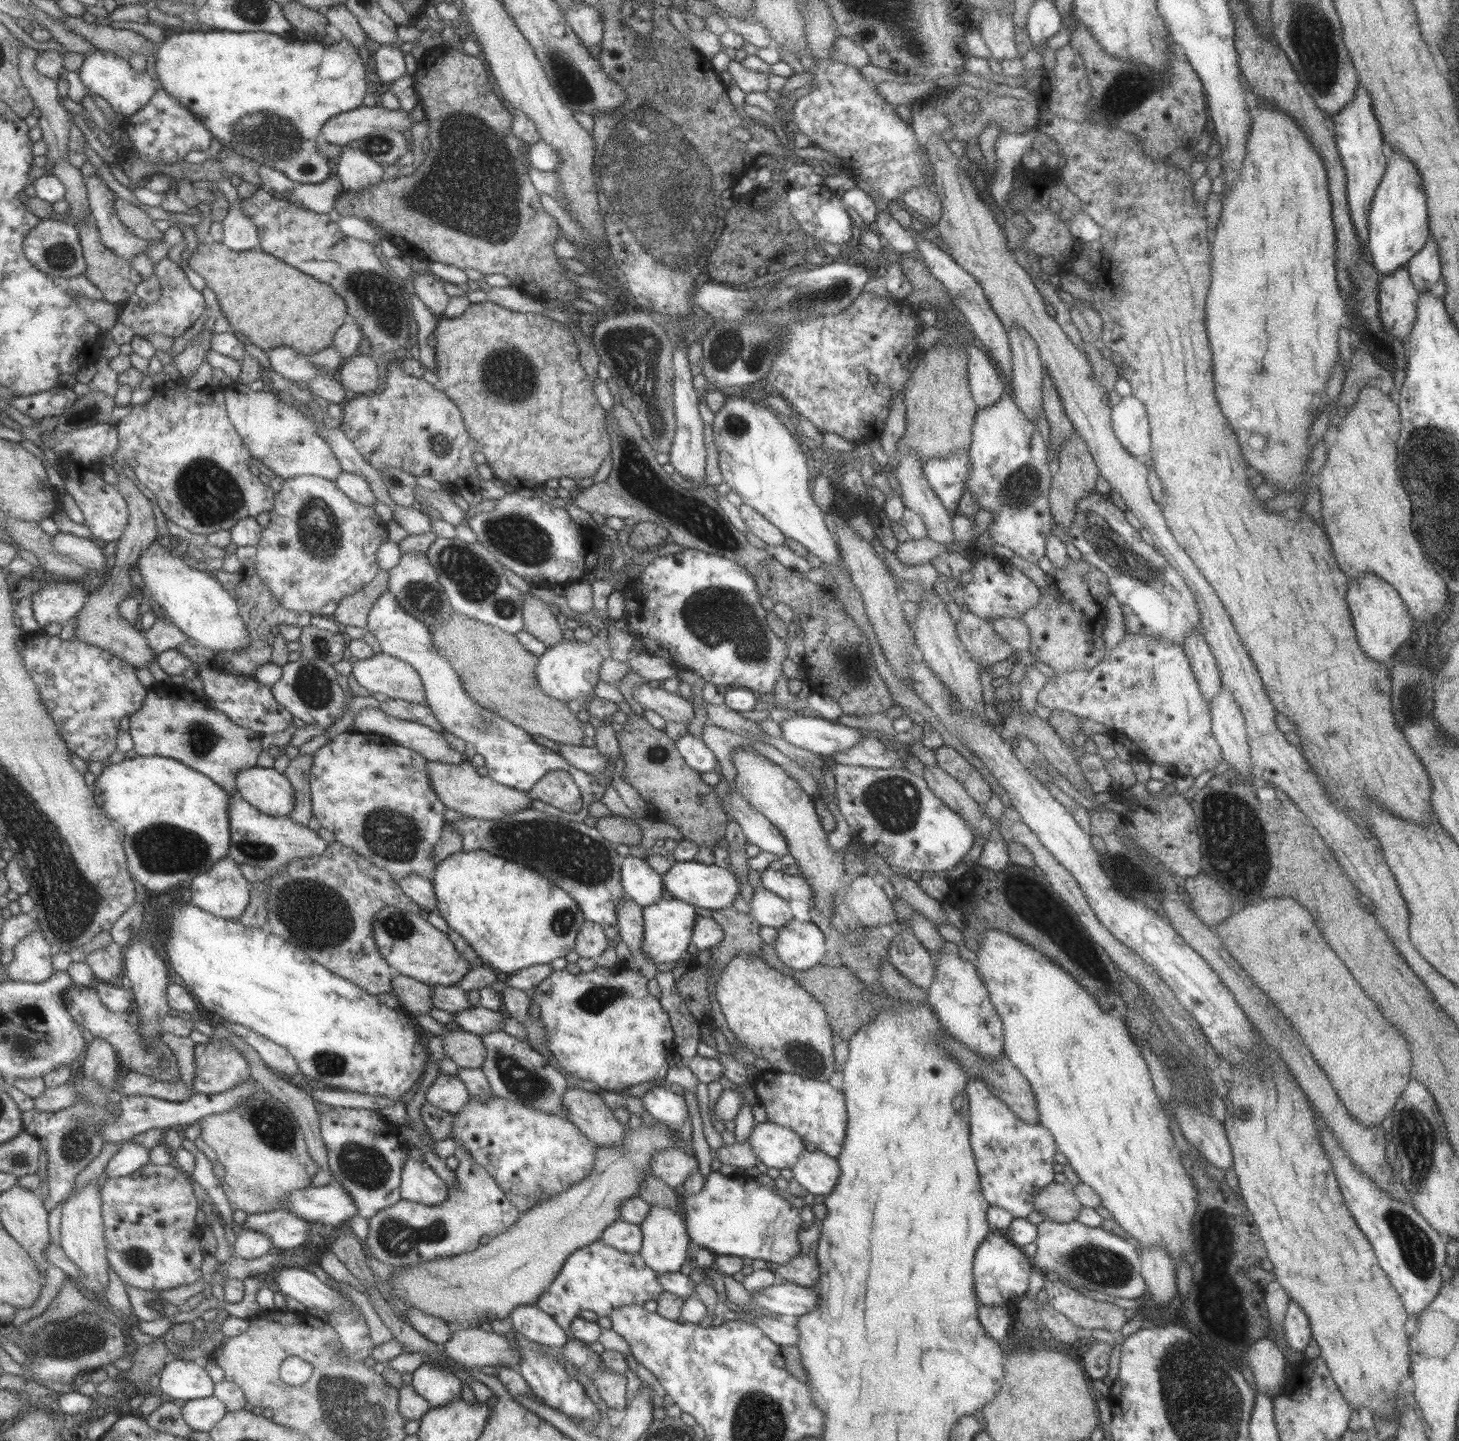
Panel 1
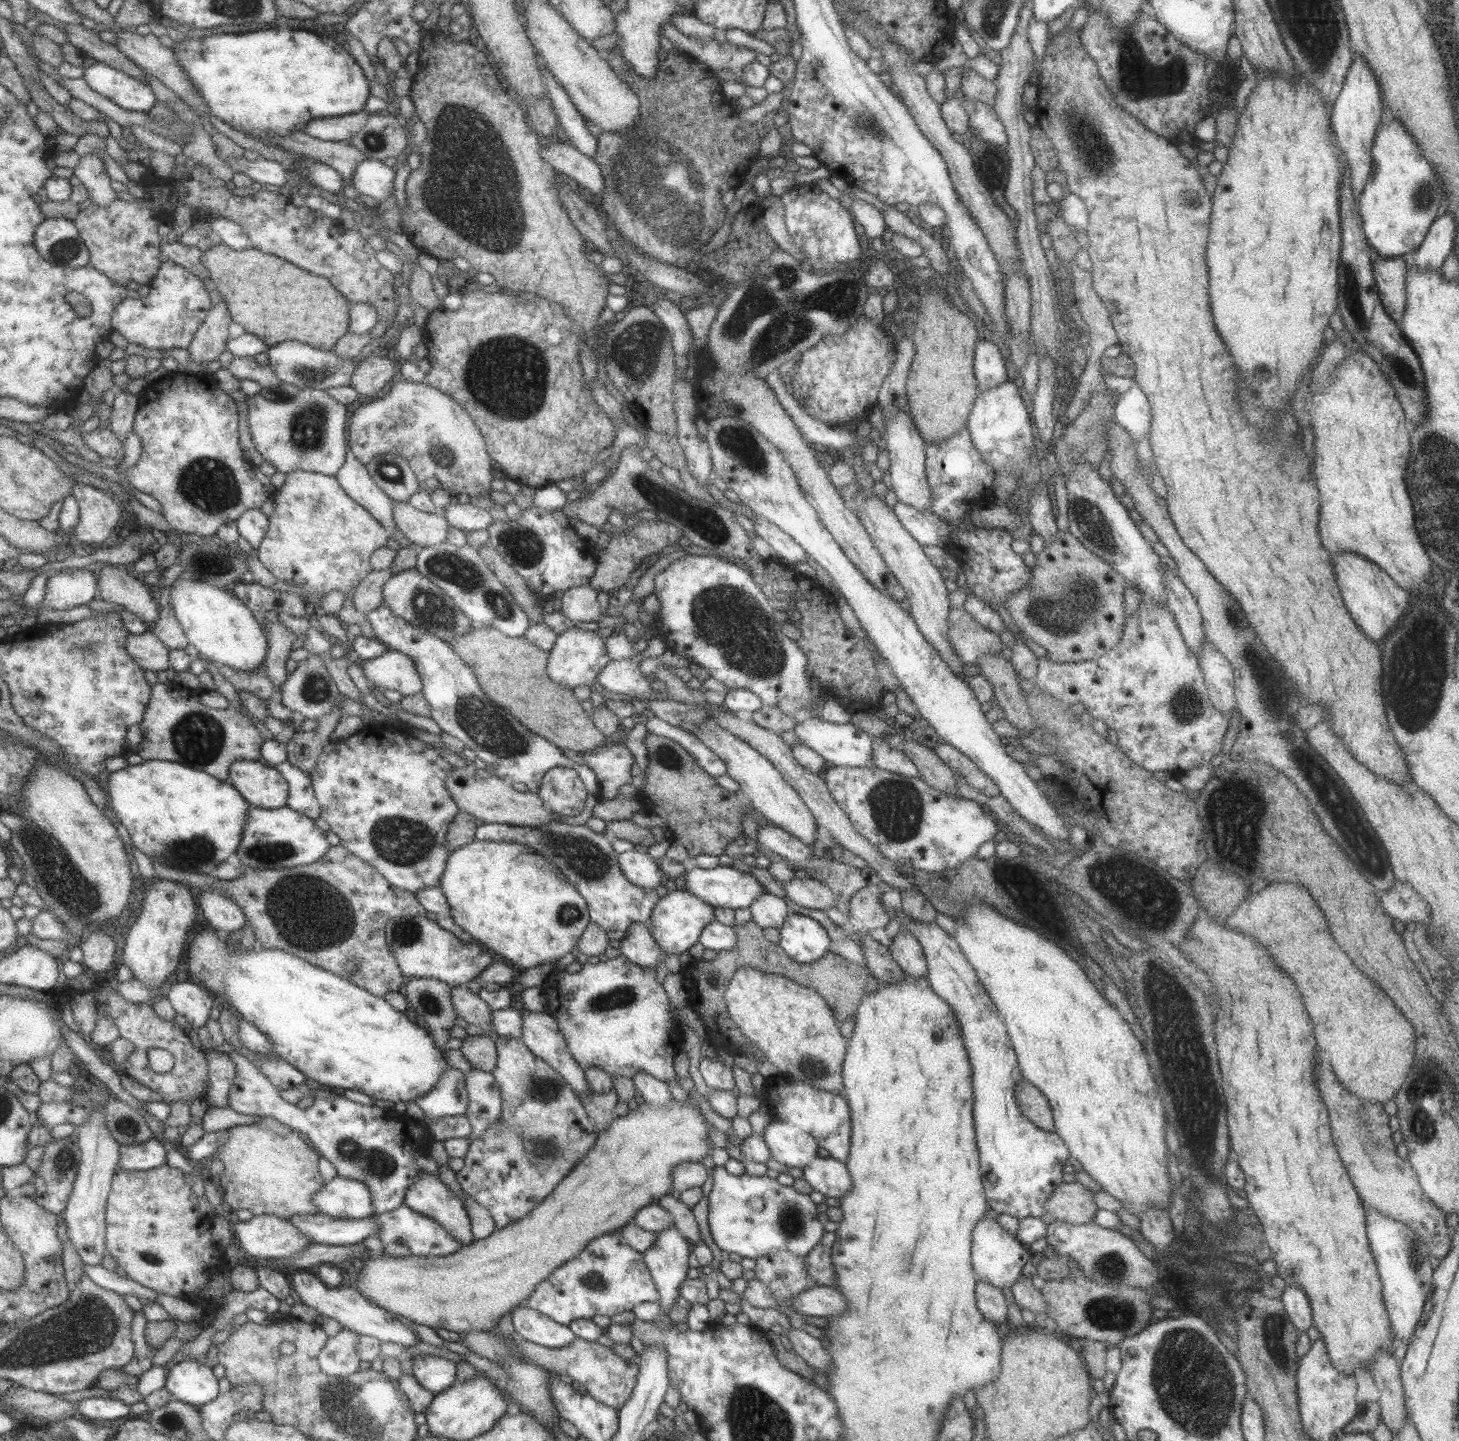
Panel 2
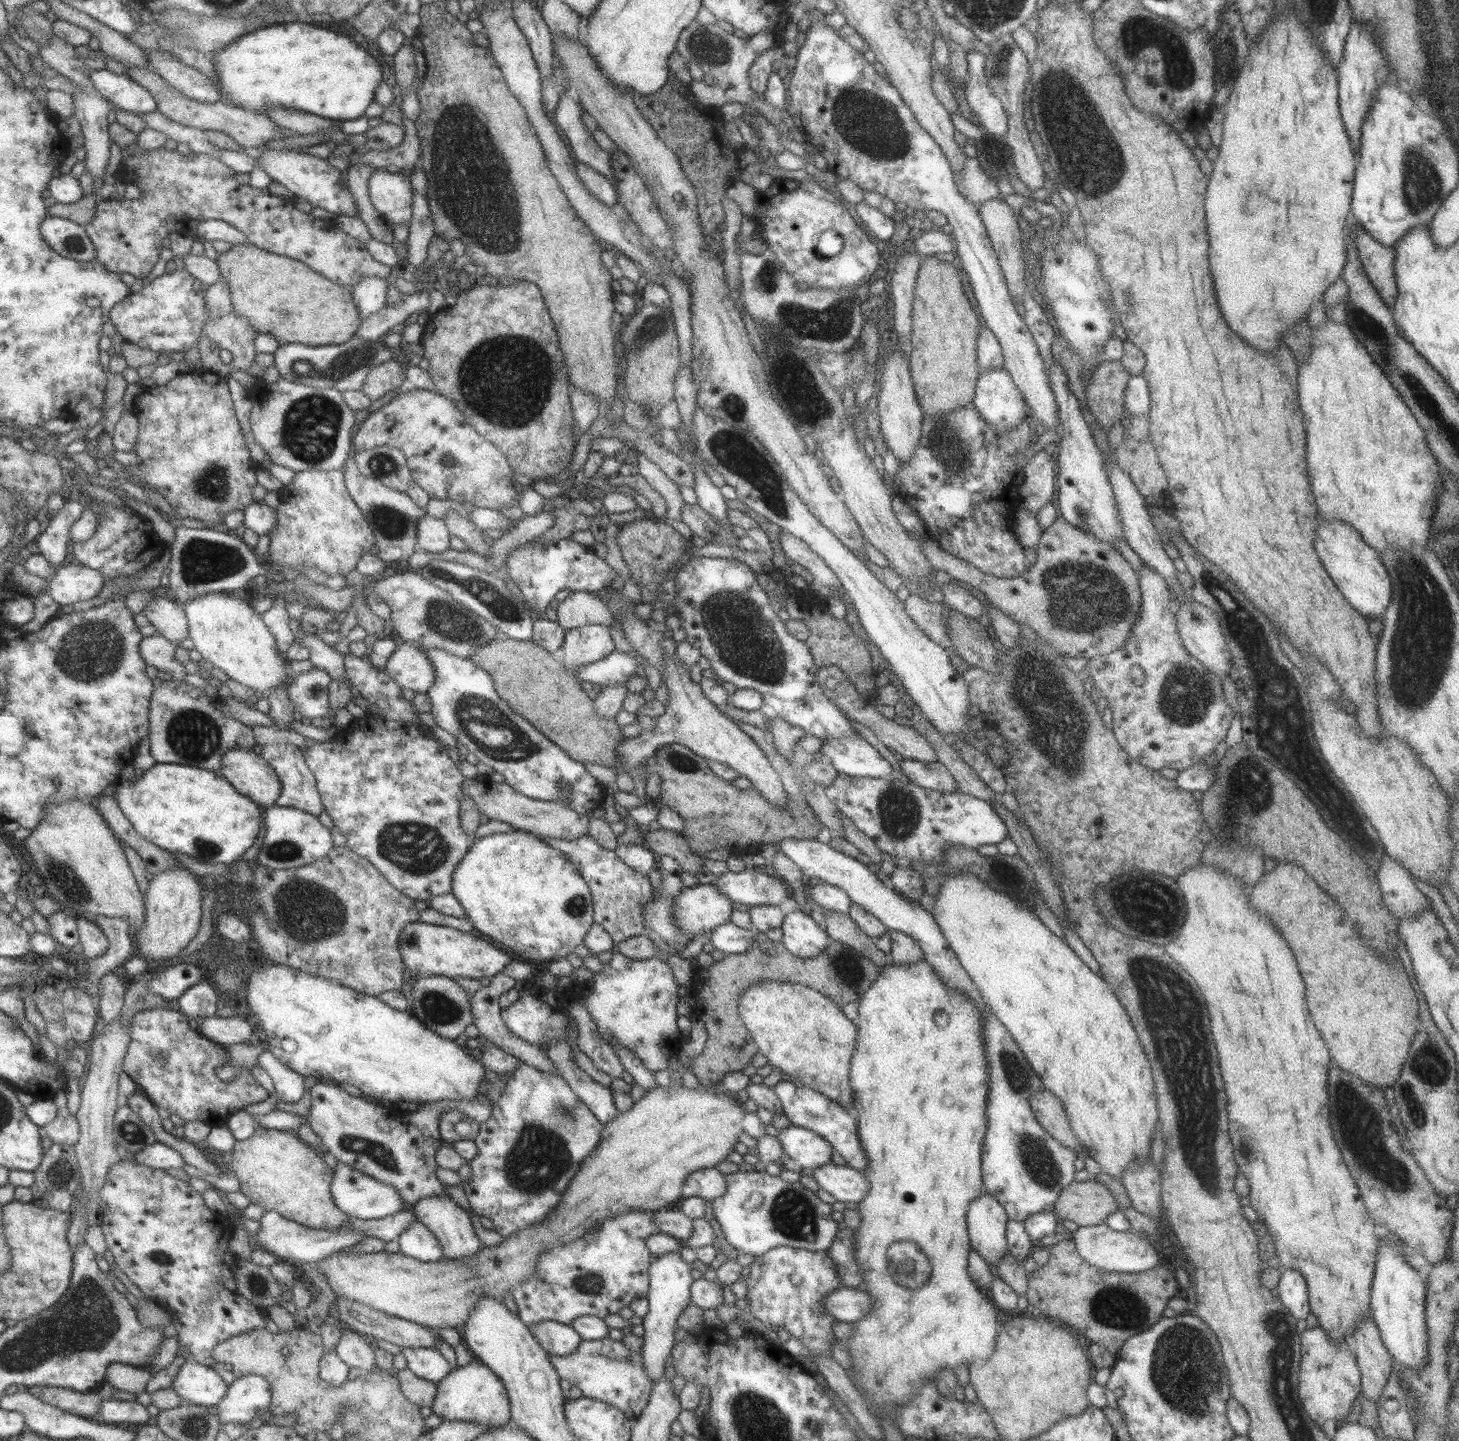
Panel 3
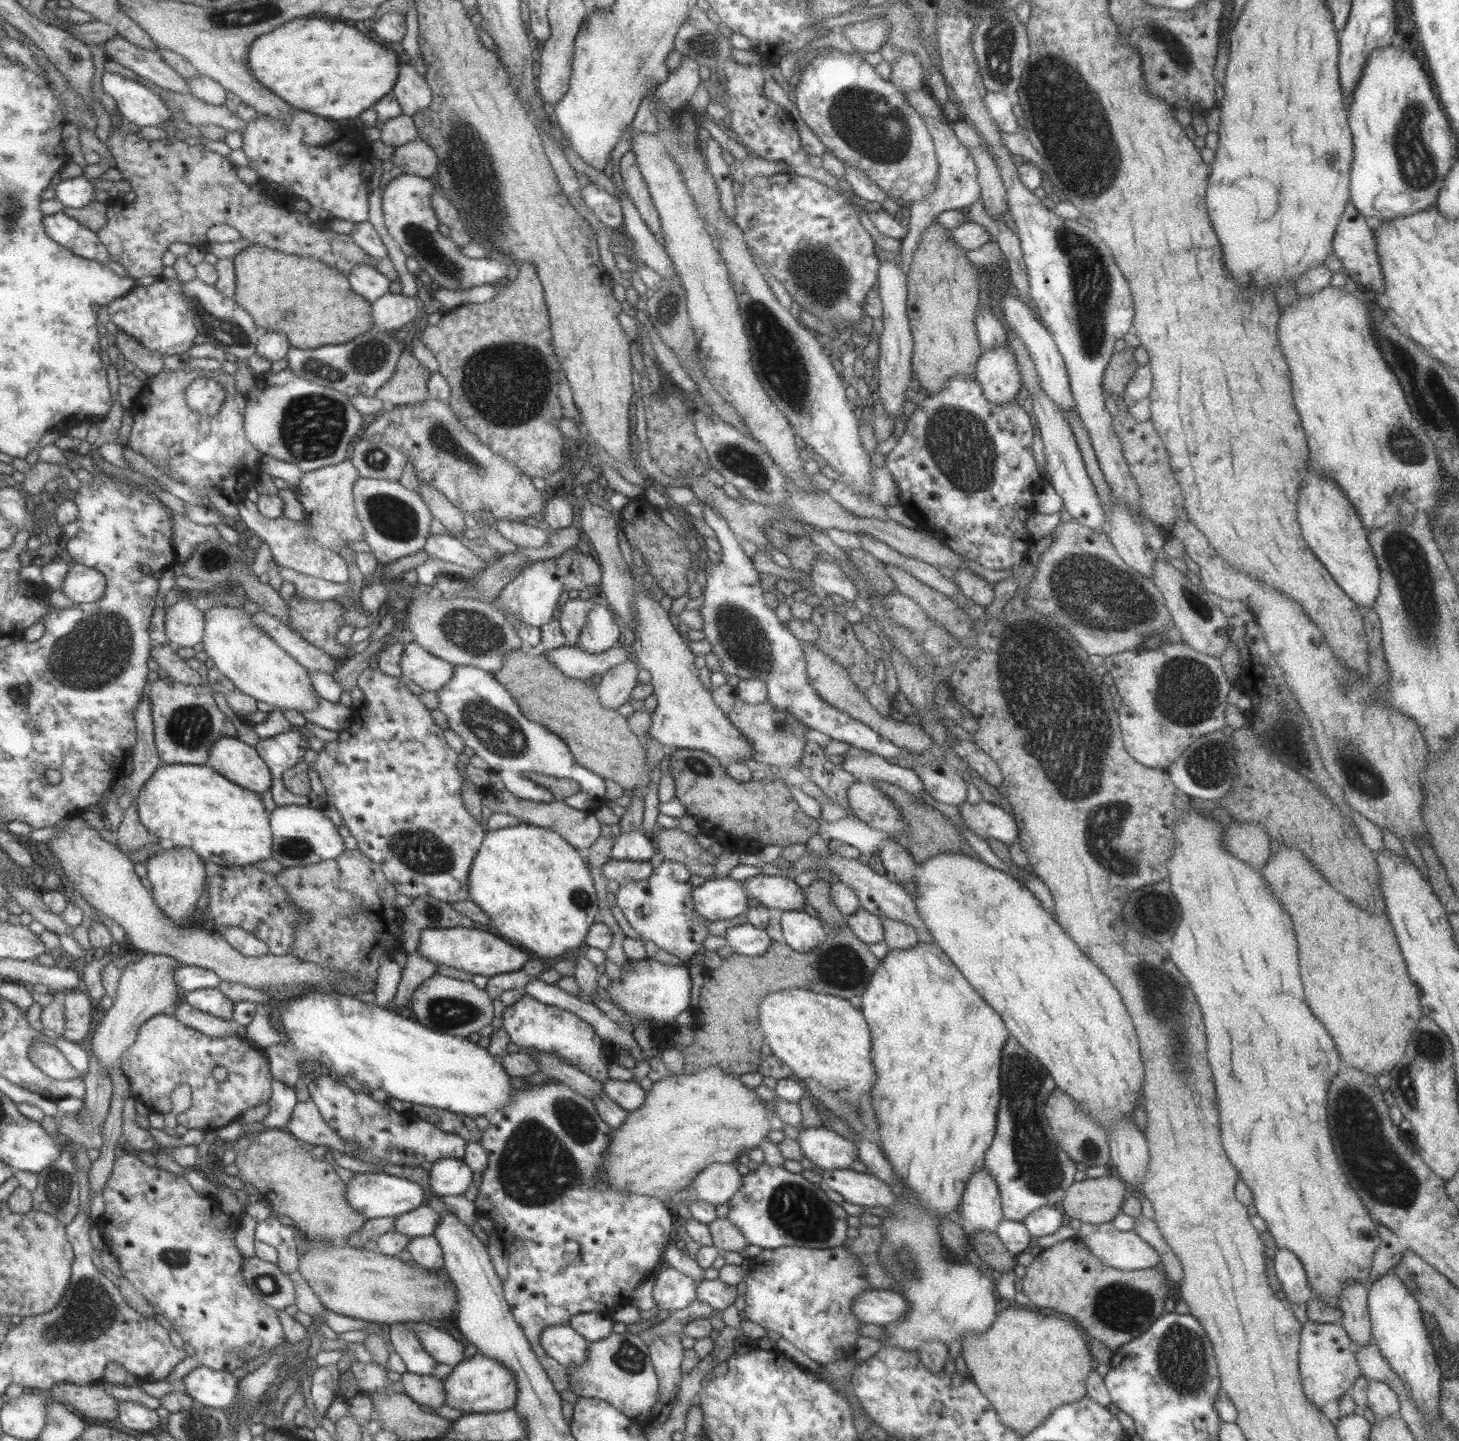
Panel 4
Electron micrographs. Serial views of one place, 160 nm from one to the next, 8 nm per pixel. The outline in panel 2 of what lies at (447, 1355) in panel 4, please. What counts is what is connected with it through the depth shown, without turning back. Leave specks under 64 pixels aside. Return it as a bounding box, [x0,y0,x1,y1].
[289,1271,415,1345]

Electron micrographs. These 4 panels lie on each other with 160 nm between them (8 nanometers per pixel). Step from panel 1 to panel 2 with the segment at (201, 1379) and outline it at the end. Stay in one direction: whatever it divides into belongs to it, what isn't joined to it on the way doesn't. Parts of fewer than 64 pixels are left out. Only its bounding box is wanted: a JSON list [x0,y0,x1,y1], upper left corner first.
[163,1358,220,1407]

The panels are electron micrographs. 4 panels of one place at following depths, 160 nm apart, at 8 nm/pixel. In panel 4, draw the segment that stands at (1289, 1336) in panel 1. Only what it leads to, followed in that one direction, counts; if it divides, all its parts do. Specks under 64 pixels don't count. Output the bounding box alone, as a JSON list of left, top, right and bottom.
[1273,1248,1312,1304]

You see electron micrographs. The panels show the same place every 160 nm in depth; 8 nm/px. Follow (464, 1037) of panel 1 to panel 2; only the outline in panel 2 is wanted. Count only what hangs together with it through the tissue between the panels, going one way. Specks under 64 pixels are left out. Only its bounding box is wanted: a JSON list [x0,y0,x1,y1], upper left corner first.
[458,1036,497,1072]

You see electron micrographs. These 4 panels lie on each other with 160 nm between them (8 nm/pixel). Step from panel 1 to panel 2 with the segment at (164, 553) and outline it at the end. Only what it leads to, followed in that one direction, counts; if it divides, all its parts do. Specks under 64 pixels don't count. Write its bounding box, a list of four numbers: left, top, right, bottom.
[169,580,268,671]

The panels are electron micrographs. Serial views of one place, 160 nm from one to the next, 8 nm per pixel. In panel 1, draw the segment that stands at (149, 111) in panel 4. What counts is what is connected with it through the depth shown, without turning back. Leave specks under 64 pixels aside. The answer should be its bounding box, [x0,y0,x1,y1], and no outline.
[78,49,161,118]

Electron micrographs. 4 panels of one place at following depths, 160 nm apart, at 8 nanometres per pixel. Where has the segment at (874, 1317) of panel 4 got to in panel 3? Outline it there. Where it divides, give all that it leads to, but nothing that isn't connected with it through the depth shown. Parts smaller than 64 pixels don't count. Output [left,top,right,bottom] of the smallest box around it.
[823,1287,871,1322]

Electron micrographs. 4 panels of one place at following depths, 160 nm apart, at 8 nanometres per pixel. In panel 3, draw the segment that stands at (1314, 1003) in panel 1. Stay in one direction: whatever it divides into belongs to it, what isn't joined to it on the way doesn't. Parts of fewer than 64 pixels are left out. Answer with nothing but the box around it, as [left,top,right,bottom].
[1247,864,1418,1089]

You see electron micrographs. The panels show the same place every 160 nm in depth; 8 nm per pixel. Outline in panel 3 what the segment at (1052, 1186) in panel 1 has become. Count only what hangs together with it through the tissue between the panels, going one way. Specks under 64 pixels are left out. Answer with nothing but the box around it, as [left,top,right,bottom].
[1054,1177,1119,1227]

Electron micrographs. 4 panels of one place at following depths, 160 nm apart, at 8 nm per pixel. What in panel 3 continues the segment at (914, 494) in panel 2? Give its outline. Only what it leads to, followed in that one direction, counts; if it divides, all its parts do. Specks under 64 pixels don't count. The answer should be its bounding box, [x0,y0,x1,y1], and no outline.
[877,344,924,462]

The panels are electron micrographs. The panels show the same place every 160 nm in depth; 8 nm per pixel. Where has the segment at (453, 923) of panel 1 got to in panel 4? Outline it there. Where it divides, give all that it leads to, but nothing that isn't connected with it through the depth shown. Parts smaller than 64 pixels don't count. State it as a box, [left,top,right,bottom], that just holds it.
[467,825,598,958]

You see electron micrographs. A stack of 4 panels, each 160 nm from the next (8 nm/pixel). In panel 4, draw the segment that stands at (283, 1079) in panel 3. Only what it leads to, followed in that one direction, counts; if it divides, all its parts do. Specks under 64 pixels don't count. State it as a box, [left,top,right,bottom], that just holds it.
[260,1079,296,1129]

